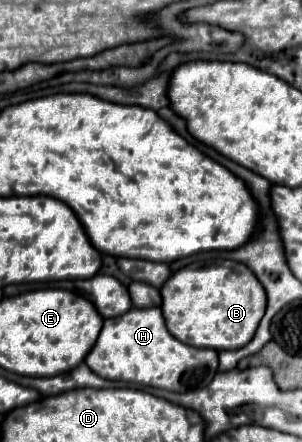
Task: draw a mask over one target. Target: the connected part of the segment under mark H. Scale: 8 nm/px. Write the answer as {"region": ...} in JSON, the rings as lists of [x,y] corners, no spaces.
{"region":[[[130,308],[118,318],[104,320],[100,338],[86,356],[86,364],[94,374],[106,380],[136,382],[172,392],[186,392],[208,386],[212,382],[214,374],[218,372],[218,352],[210,348],[184,346],[178,342],[166,330],[160,308]]]}

